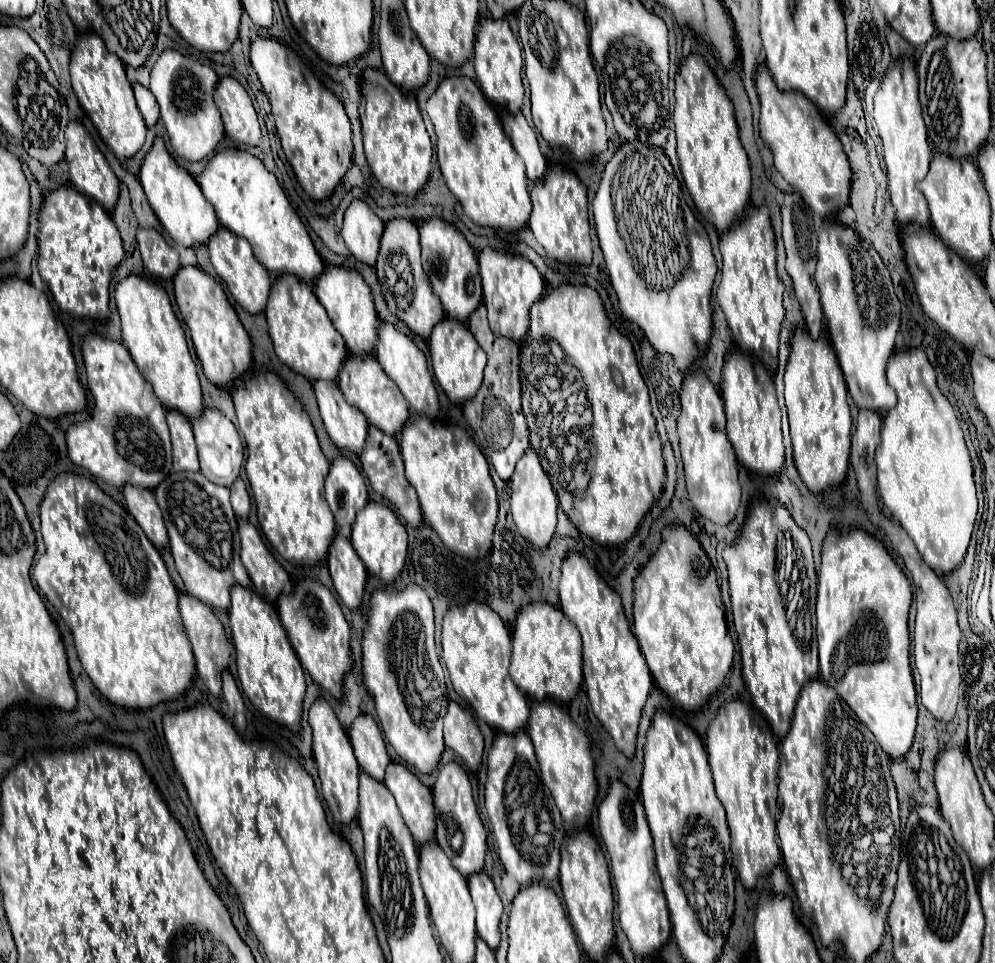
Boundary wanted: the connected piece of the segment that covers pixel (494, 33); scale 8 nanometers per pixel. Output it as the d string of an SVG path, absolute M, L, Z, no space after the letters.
M491 17L483 19L477 25L475 73L477 73L477 85L495 107L507 107L511 113L517 113L521 109L523 105L521 69L523 69L523 51L517 39L513 37L509 23L505 19L491 19Z

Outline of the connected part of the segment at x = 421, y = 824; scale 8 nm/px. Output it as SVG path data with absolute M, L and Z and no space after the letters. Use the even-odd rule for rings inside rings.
M391 763L387 767L385 781L387 789L393 793L397 807L417 841L417 845L435 839L435 813L431 801L431 789L425 787L405 765Z

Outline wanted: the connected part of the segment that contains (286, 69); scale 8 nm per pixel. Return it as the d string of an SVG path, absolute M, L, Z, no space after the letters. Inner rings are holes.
M257 37L251 43L251 65L271 101L281 147L299 185L311 199L329 197L351 167L351 123L343 103L327 91L295 51L275 39Z

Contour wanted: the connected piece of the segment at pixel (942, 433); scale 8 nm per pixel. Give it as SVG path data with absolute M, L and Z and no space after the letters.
M895 351L887 363L887 381L897 393L897 405L883 417L881 445L875 453L879 493L915 541L923 561L947 575L961 565L977 519L973 465L959 417L939 391L937 373L923 351Z

